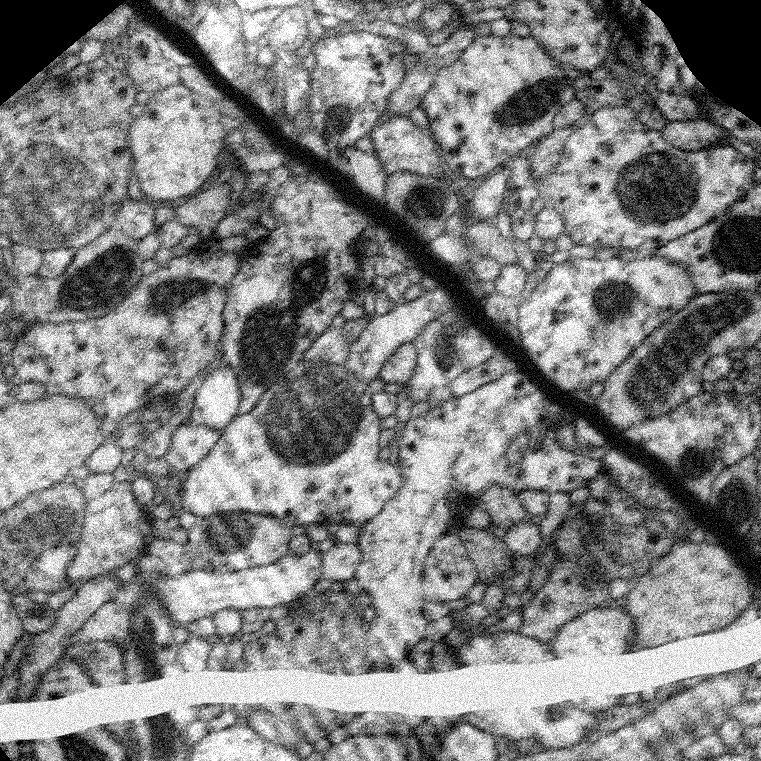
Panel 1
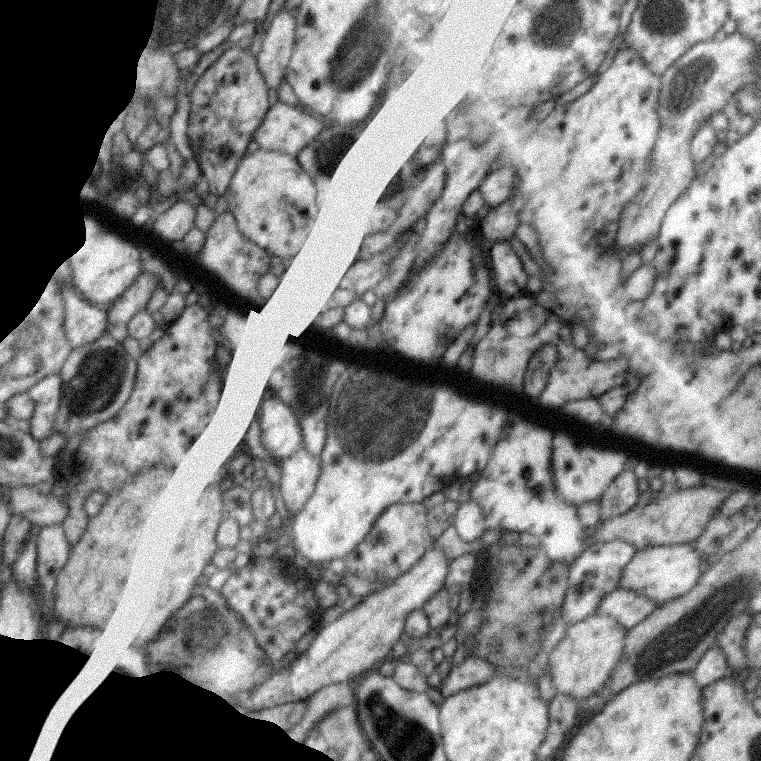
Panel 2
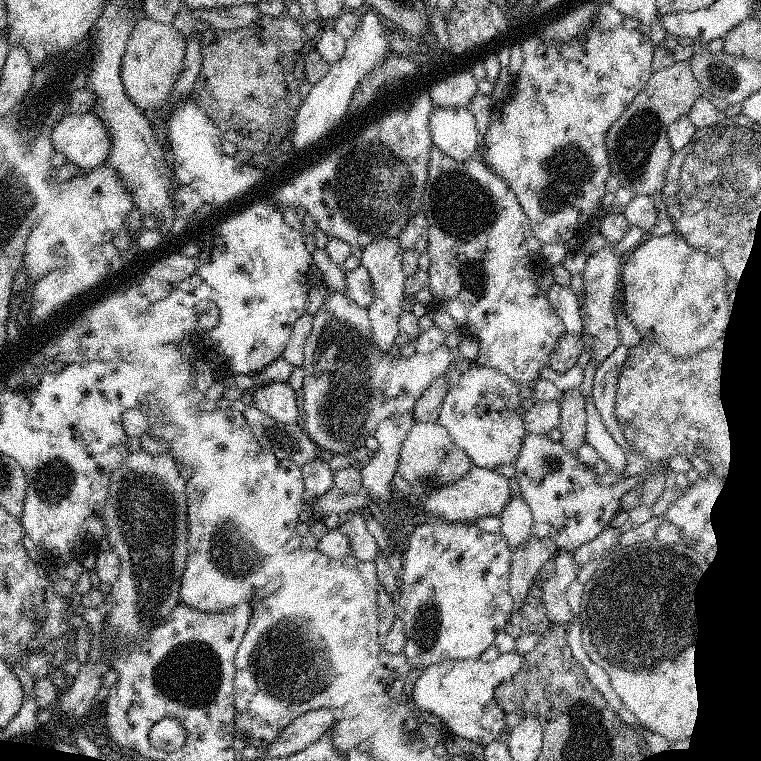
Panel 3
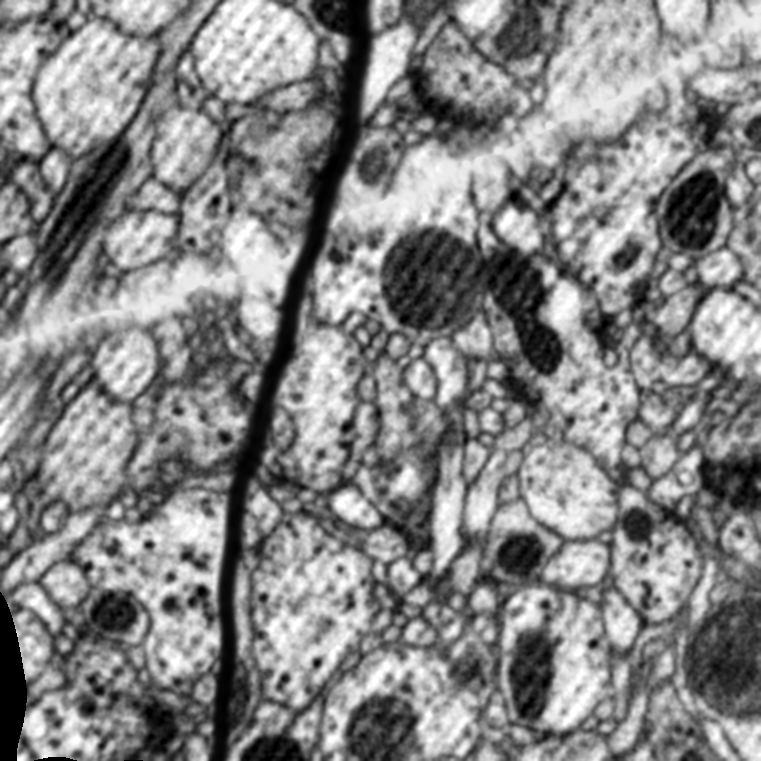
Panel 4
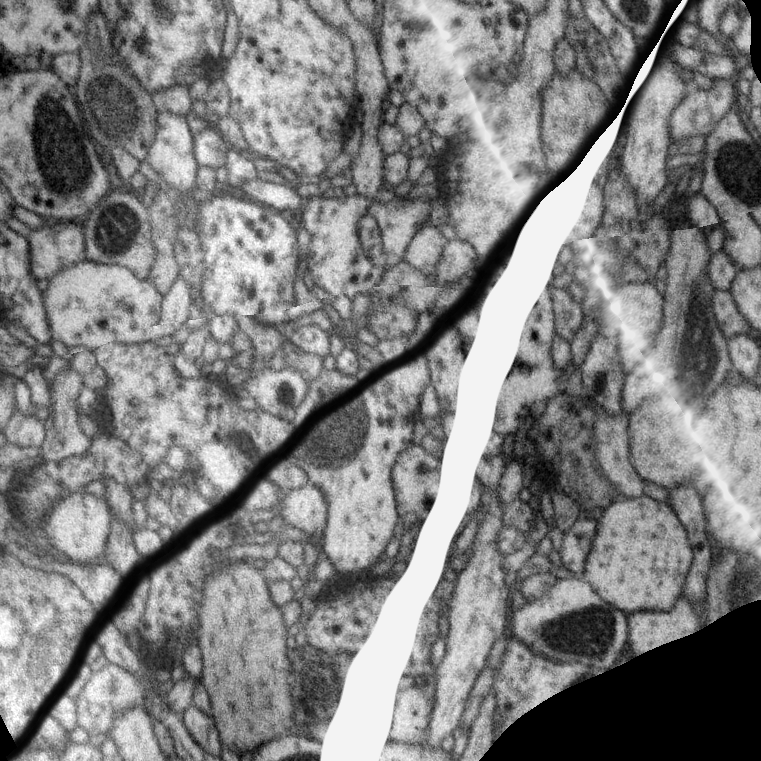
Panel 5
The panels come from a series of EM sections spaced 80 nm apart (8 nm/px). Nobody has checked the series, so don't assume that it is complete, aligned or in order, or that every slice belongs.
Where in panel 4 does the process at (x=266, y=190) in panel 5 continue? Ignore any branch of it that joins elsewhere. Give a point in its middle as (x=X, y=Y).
(x=347, y=503)

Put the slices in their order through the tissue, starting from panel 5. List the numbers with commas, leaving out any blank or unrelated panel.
5, 2, 4, 1, 3

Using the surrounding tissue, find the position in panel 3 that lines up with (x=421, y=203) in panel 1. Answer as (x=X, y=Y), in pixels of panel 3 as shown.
(x=434, y=474)

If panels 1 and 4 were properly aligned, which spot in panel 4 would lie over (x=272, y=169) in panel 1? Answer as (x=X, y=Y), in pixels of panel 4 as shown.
(x=656, y=397)

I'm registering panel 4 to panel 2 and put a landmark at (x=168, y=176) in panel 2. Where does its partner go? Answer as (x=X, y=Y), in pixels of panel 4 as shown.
(x=688, y=485)

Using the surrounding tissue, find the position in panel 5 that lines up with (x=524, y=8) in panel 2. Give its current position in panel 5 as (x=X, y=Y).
(x=124, y=16)

